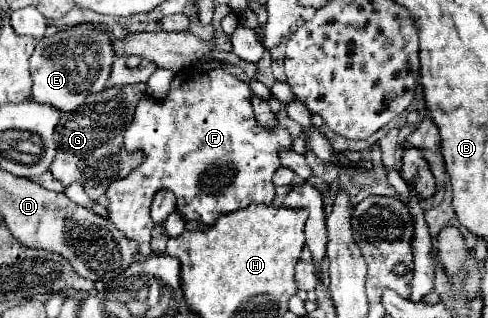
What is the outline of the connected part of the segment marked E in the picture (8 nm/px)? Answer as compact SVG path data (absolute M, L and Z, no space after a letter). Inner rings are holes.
M77 24L73 28L59 30L49 38L41 38L31 56L31 76L33 76L31 100L51 104L63 112L75 110L85 102L89 94L105 90L113 60L115 54L111 34L99 30L93 24Z

